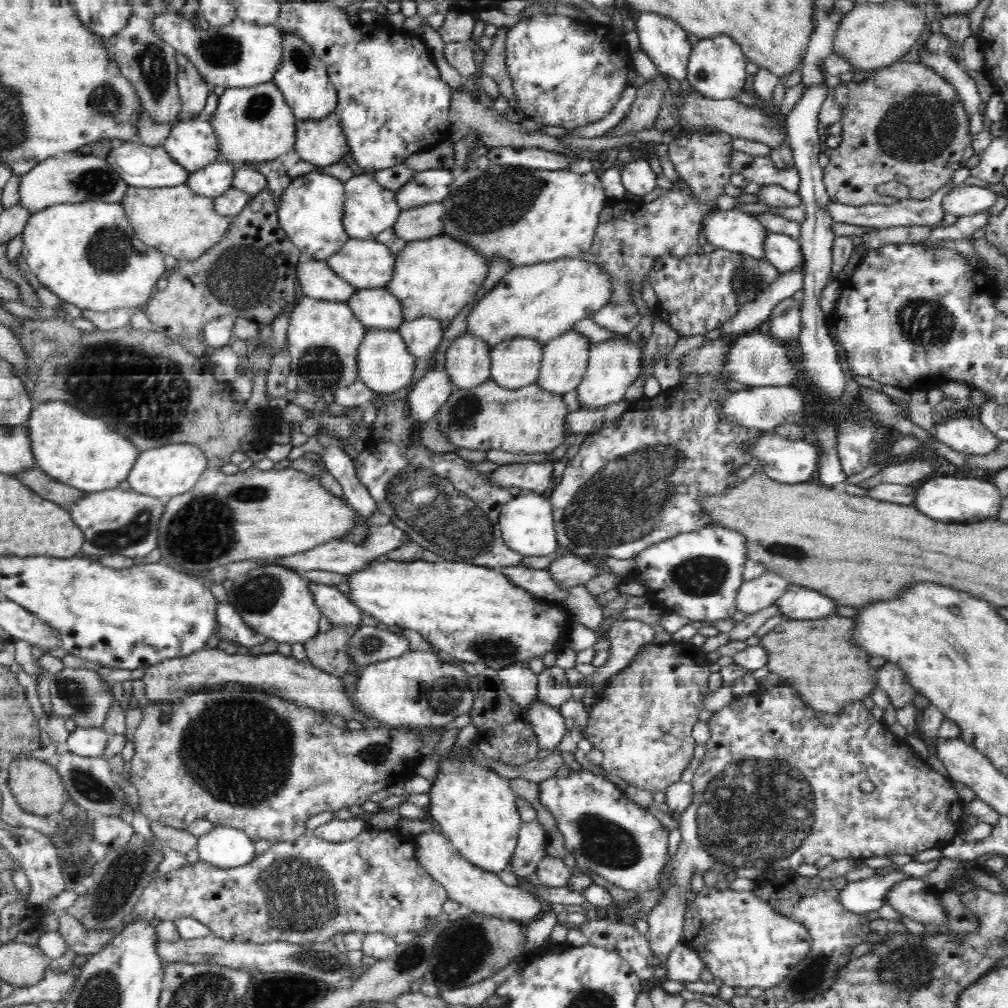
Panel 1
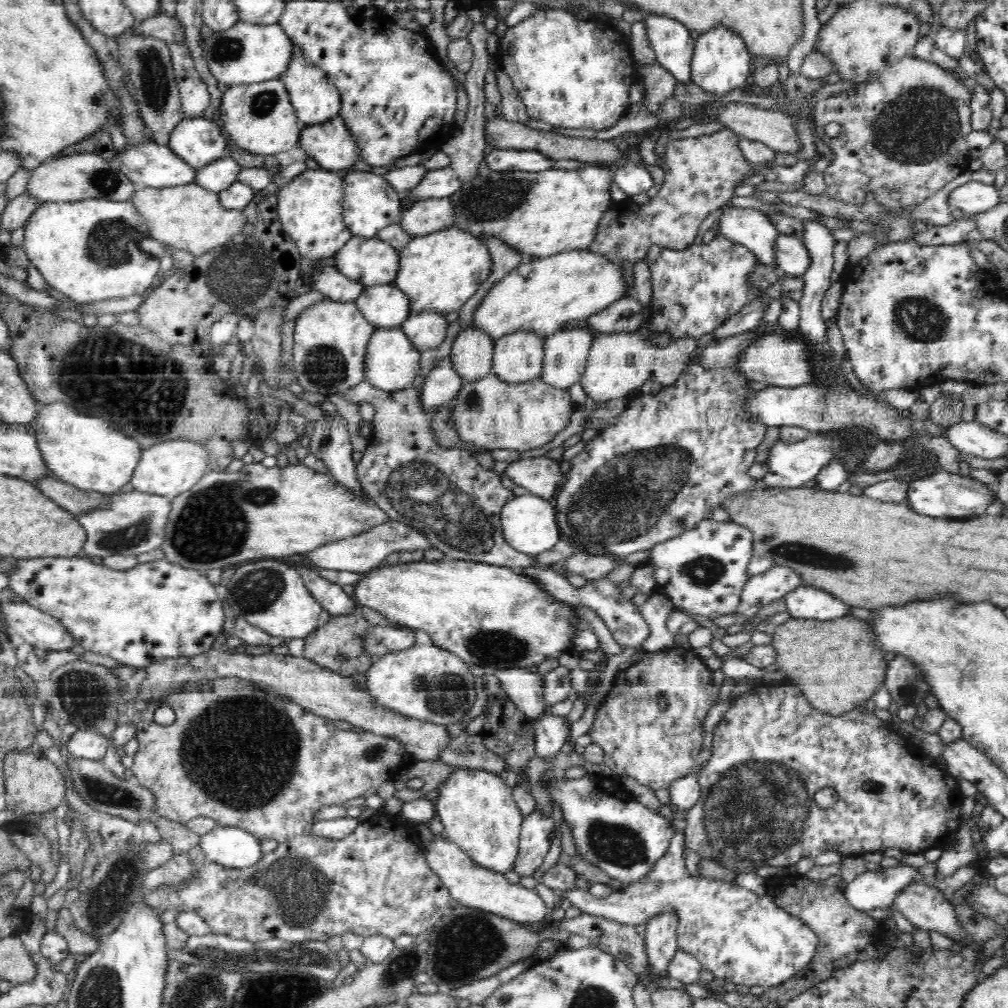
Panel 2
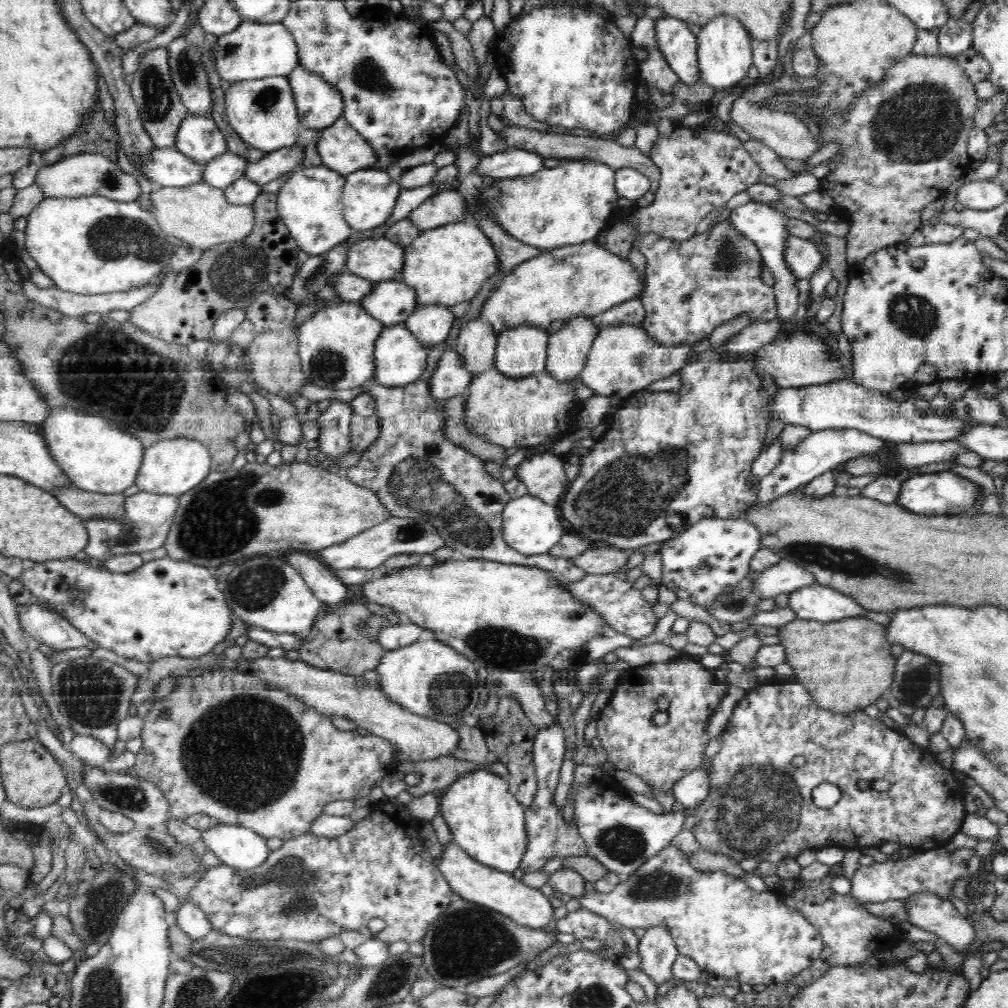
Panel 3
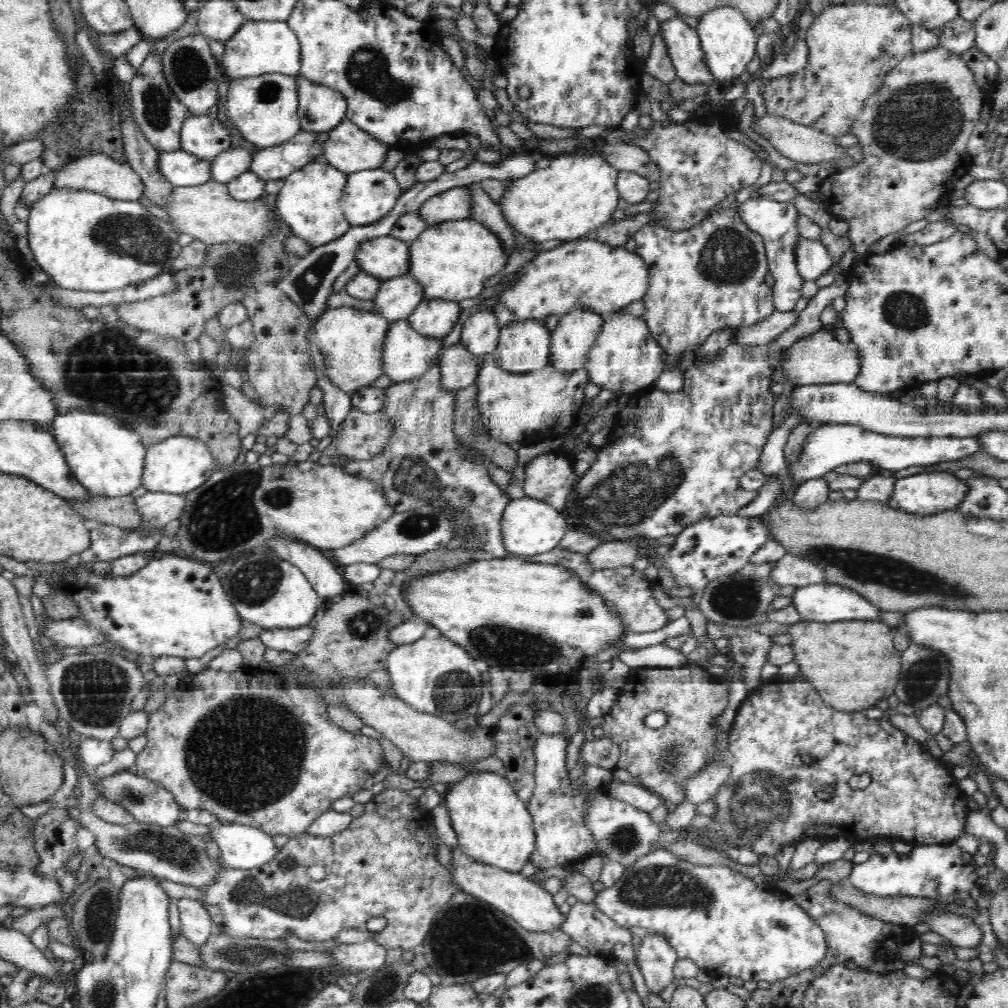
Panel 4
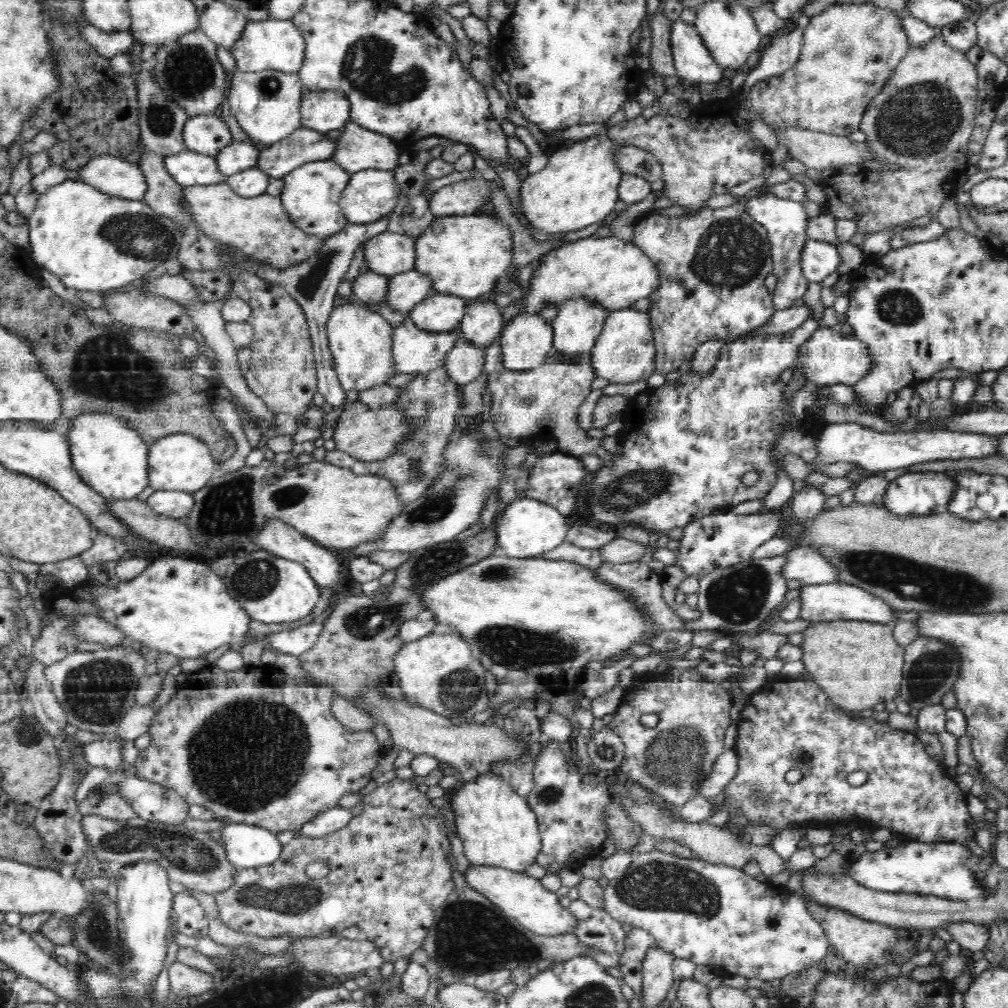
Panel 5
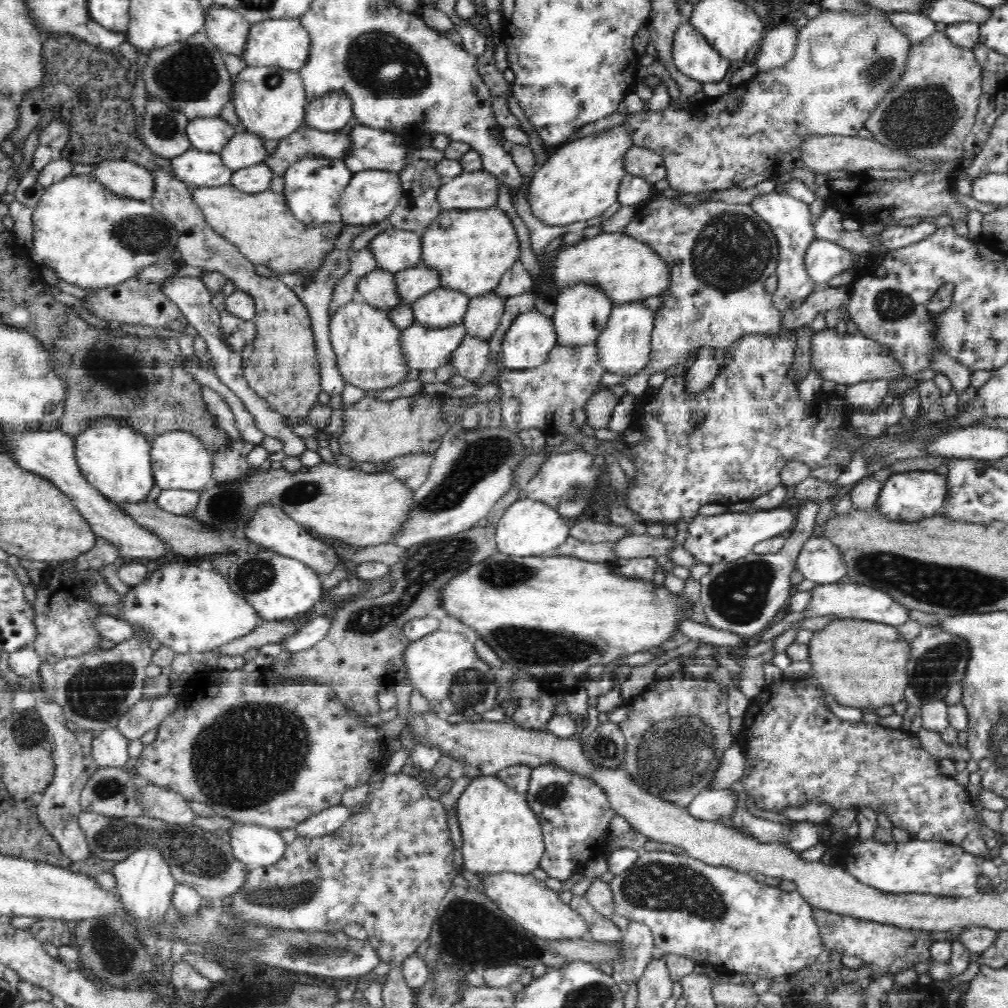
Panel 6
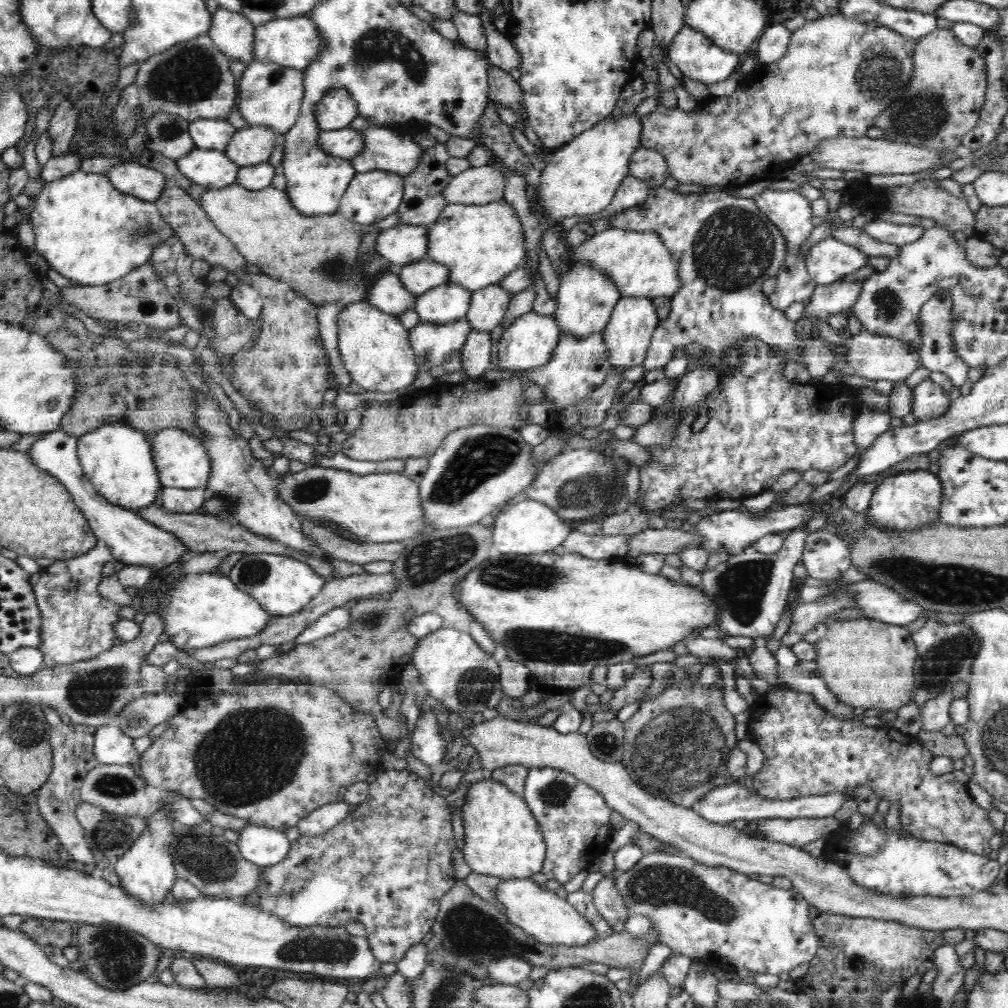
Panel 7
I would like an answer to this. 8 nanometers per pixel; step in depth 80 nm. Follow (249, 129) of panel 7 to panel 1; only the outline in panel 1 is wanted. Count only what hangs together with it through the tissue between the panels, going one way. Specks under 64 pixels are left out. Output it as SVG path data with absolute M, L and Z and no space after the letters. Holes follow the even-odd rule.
M216 160L191 173L186 183L192 192L215 198L231 187L235 170L236 167L229 162Z

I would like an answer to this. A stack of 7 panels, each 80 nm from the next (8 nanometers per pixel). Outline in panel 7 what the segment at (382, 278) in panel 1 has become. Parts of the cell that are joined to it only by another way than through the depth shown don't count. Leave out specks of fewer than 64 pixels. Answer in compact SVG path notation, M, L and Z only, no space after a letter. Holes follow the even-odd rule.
M398 224L396 227L379 233L375 250L386 261L392 262L393 270L405 265L427 259L429 227L424 224Z

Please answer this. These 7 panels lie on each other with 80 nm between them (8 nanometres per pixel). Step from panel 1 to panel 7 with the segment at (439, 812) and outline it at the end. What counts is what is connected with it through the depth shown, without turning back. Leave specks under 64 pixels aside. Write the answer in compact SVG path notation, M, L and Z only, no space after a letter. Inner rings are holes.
M487 777L471 786L460 809L465 834L461 851L471 872L501 879L527 879L541 872L547 854L544 835L522 797Z

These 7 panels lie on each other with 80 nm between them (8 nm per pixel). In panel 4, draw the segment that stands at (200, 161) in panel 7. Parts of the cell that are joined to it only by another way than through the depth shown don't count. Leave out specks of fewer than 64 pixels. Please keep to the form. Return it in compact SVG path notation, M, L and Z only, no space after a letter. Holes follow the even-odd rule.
M182 149L159 151L157 165L161 176L174 187L191 187L212 181L211 161Z

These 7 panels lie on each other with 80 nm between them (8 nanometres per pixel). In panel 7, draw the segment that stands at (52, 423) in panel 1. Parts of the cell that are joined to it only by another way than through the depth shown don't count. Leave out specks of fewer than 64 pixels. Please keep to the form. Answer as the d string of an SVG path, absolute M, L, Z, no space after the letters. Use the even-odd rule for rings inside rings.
M103 424L77 437L77 453L84 475L110 504L130 511L150 508L160 490L159 472L147 436L122 424Z

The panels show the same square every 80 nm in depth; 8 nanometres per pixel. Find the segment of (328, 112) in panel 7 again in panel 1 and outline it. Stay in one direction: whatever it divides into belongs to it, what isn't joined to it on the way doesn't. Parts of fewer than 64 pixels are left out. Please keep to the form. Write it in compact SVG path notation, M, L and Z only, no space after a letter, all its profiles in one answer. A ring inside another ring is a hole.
M284 29L281 30L284 34L282 44L283 62L280 63L279 70L275 72L271 81L283 93L284 100L292 108L298 121L323 119L331 112L335 112L335 108L339 104L339 95L330 82L328 69L320 58L314 56L312 47L304 42L304 39Z

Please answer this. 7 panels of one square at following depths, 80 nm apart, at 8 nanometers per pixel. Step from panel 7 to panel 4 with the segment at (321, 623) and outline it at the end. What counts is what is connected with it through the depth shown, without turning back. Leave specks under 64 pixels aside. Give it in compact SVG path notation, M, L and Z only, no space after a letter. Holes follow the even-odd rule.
M312 623L298 628L274 628L264 629L257 636L267 647L279 650L279 652L293 652L298 654L306 648L313 635Z

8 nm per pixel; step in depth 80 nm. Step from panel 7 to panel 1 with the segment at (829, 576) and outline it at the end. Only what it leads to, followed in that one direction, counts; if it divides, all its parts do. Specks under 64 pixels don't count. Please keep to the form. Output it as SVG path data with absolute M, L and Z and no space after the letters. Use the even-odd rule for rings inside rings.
M765 572L758 578L745 580L737 592L735 603L738 612L746 615L768 608L792 586L791 582L777 572Z

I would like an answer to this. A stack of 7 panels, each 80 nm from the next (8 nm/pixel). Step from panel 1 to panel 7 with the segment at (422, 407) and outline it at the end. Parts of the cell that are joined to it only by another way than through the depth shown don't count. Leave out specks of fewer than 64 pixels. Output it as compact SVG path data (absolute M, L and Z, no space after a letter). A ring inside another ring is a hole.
M472 331L461 348L461 359L464 364L462 372L470 379L490 373L490 356L492 356L490 333Z

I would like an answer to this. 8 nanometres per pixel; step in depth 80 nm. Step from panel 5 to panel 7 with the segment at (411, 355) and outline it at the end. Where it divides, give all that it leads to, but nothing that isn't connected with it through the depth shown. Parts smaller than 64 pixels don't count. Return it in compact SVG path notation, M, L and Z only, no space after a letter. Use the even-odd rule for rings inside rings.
M464 317L448 324L418 323L410 329L410 343L420 364L436 367L446 362L454 351L461 350L471 332L471 324Z

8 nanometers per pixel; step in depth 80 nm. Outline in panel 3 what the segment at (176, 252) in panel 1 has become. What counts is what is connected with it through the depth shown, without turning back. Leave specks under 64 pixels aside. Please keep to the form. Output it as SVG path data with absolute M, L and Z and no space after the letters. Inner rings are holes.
M203 180L187 187L153 188L148 194L150 210L169 239L180 239L188 248L209 250L231 241L244 240L255 227L251 204L230 204L222 188L214 188Z

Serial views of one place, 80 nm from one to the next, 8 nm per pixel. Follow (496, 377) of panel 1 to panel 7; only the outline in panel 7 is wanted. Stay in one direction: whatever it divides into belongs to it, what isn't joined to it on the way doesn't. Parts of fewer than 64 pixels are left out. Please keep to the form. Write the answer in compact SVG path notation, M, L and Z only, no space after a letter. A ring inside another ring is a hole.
M530 312L516 318L503 332L499 344L500 372L521 373L530 369L544 367L551 359L560 338L560 327L553 316Z

